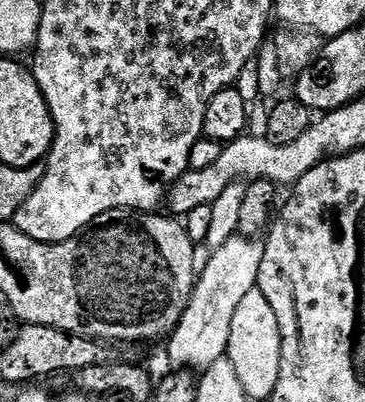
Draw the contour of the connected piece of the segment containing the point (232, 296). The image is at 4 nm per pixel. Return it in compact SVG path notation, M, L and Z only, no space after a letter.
M241 182L229 185L209 208L205 240L211 249L220 250L208 260L204 270L202 267L189 304L177 328L169 335L166 345L168 344L167 354L171 357L172 367L202 372L210 368L218 358L224 357L233 315L241 305L241 300L245 300L245 296L249 296L249 292L259 285L259 273L265 266L264 243L254 238L235 236L239 229L237 219L245 190L246 185Z

